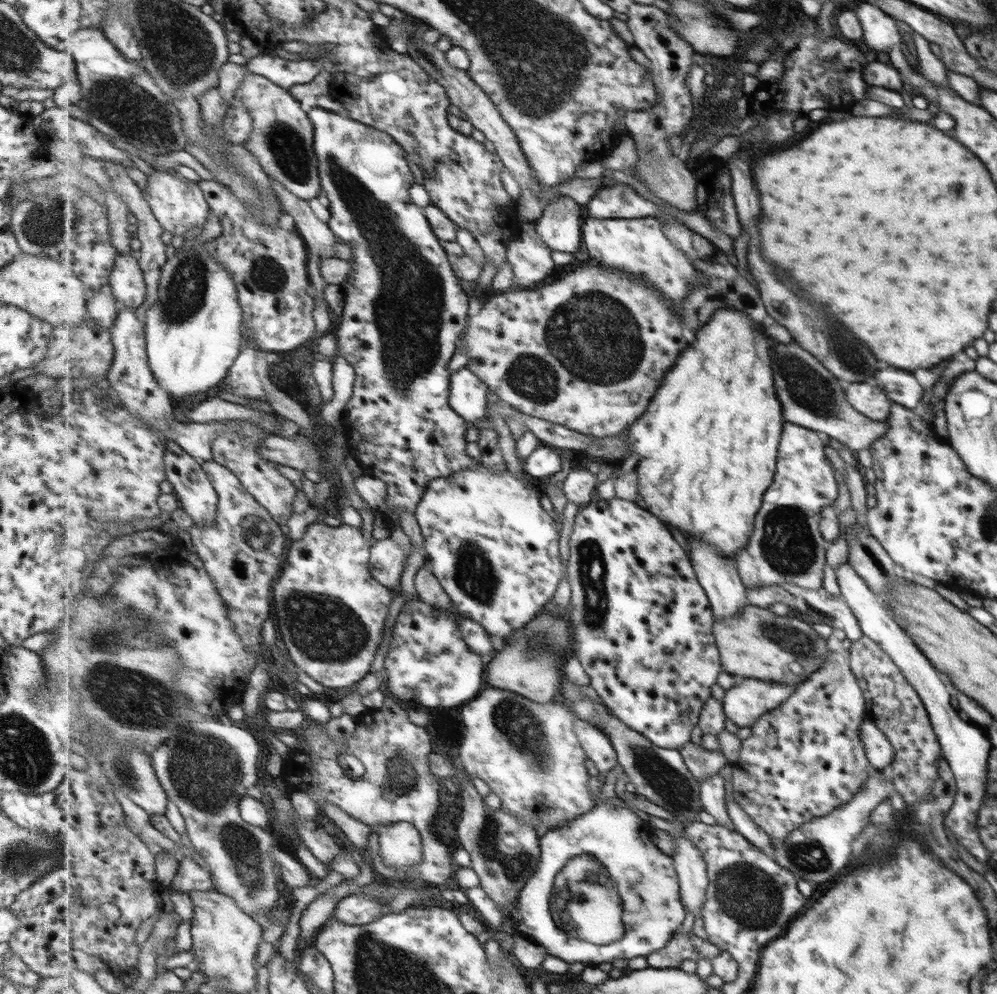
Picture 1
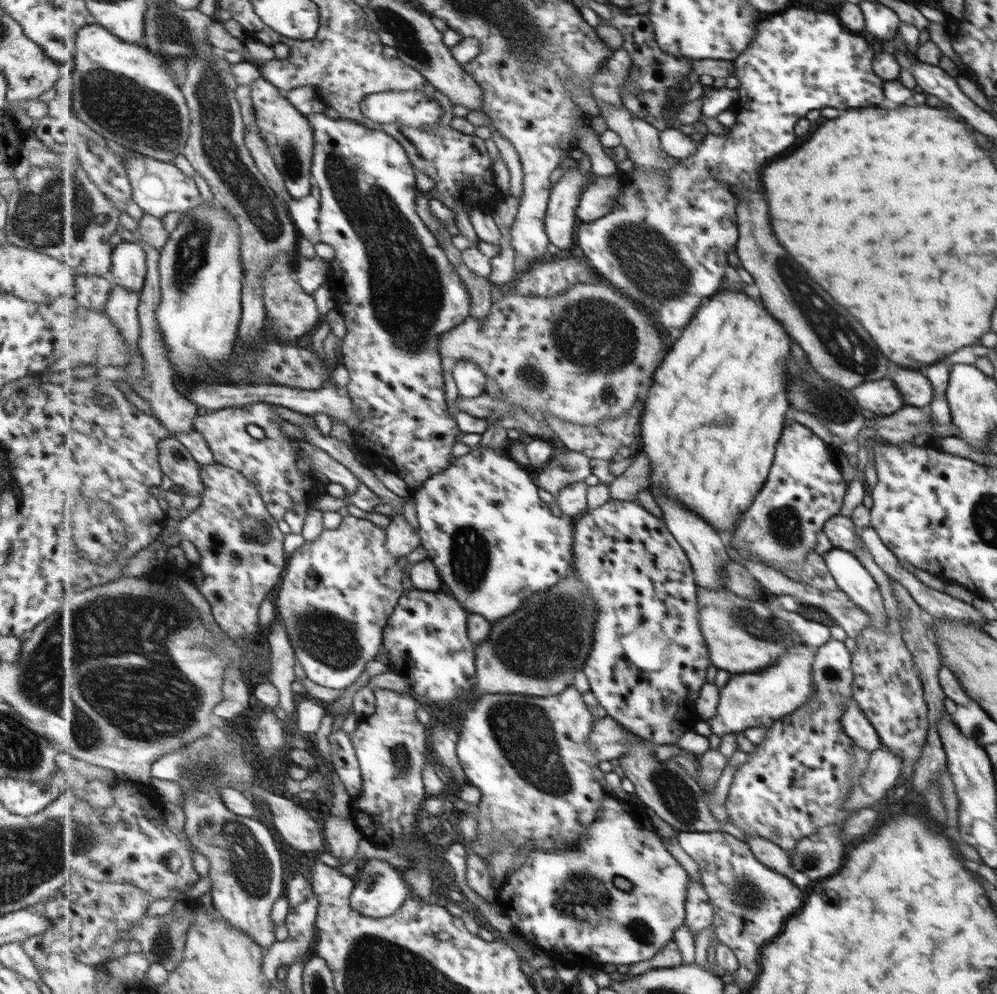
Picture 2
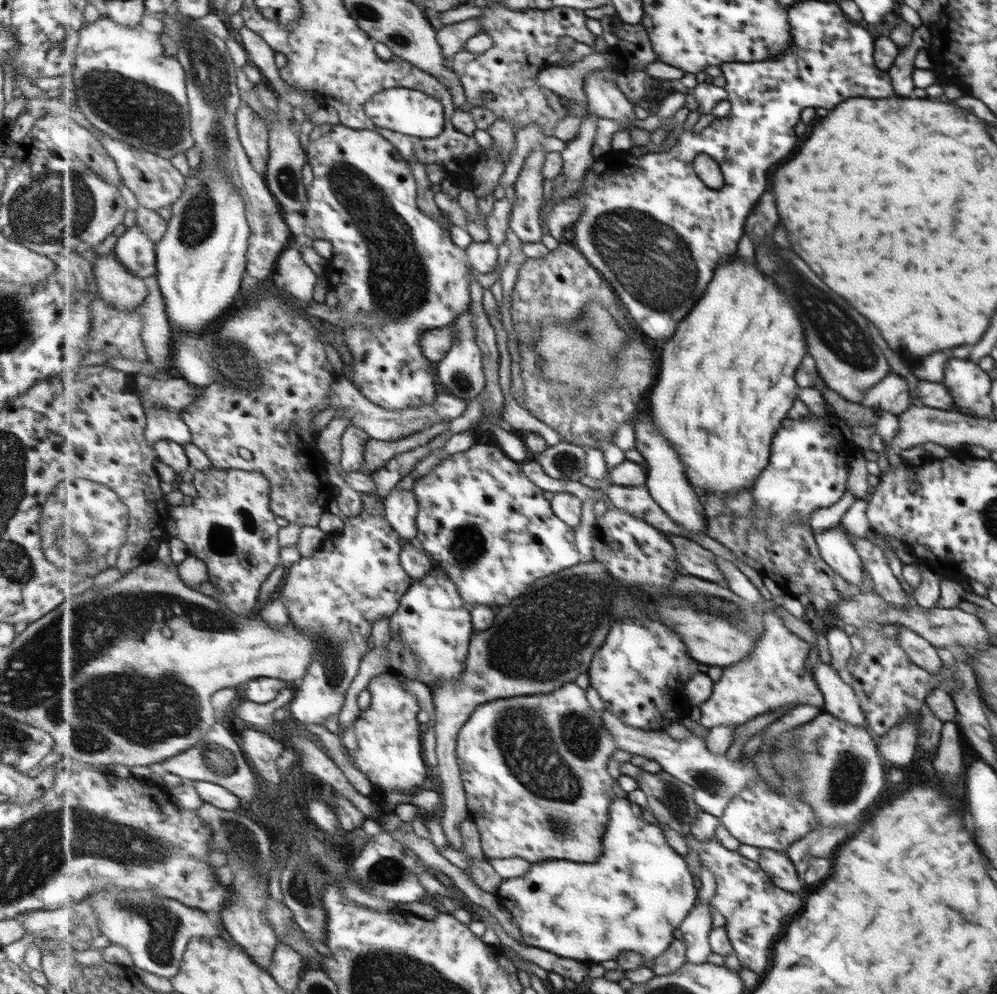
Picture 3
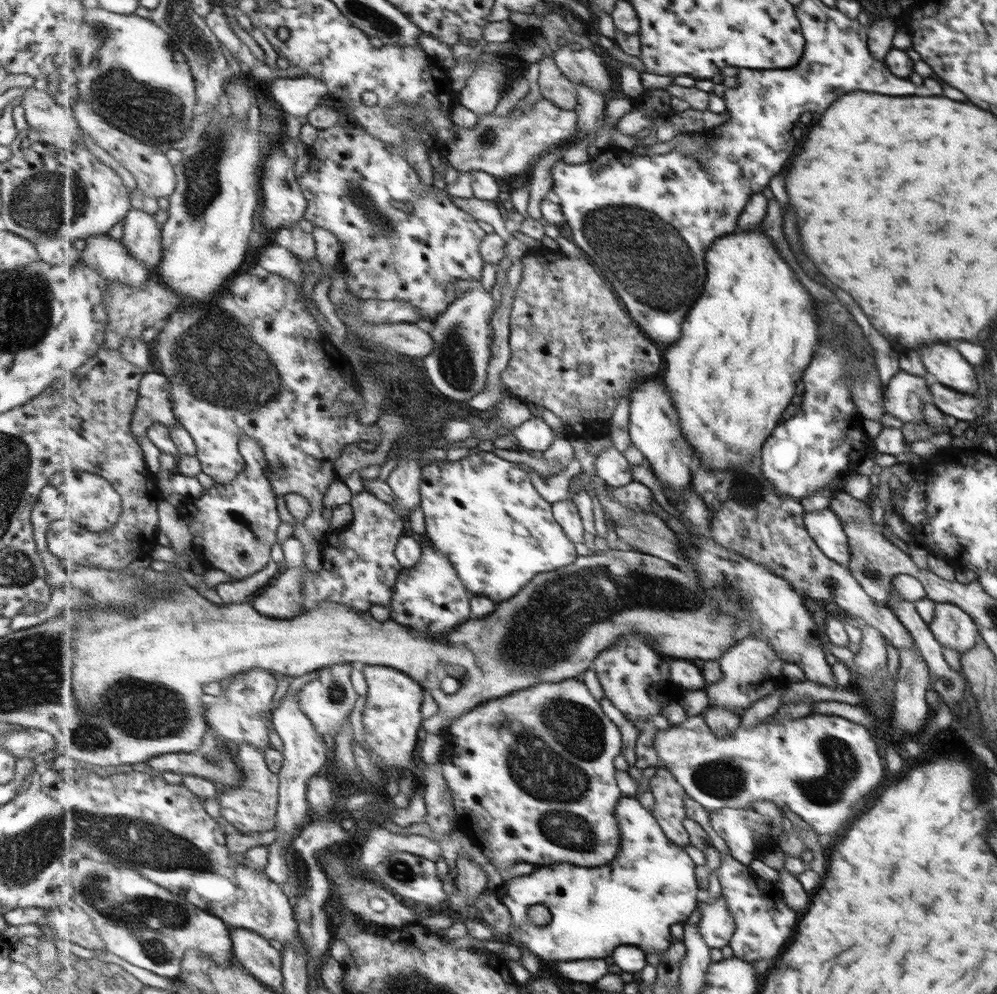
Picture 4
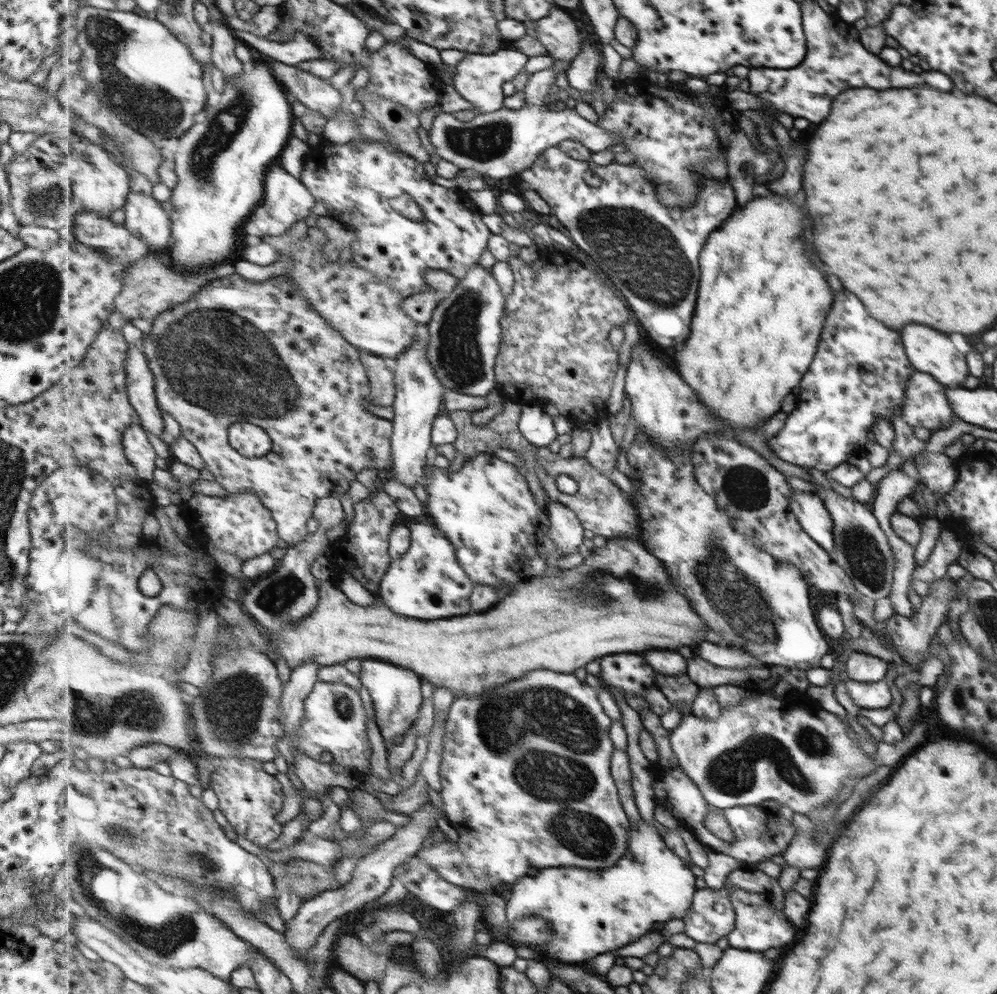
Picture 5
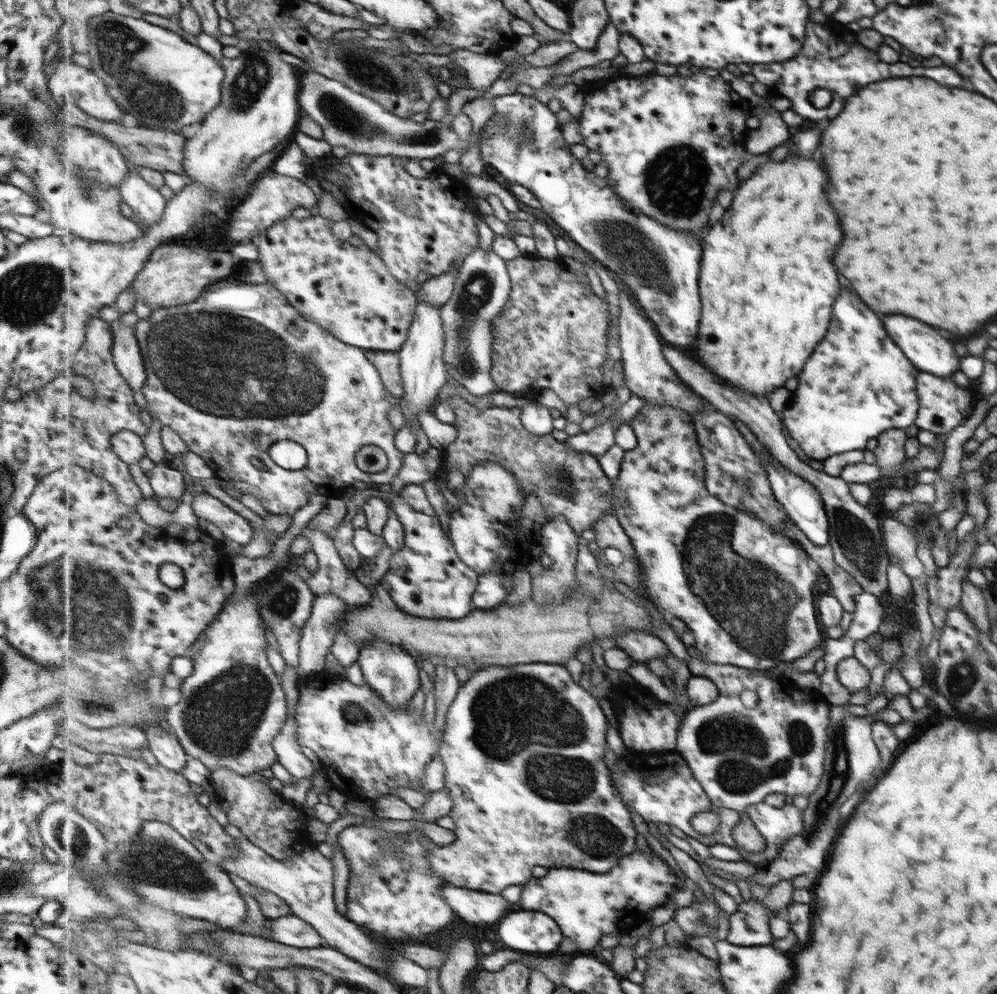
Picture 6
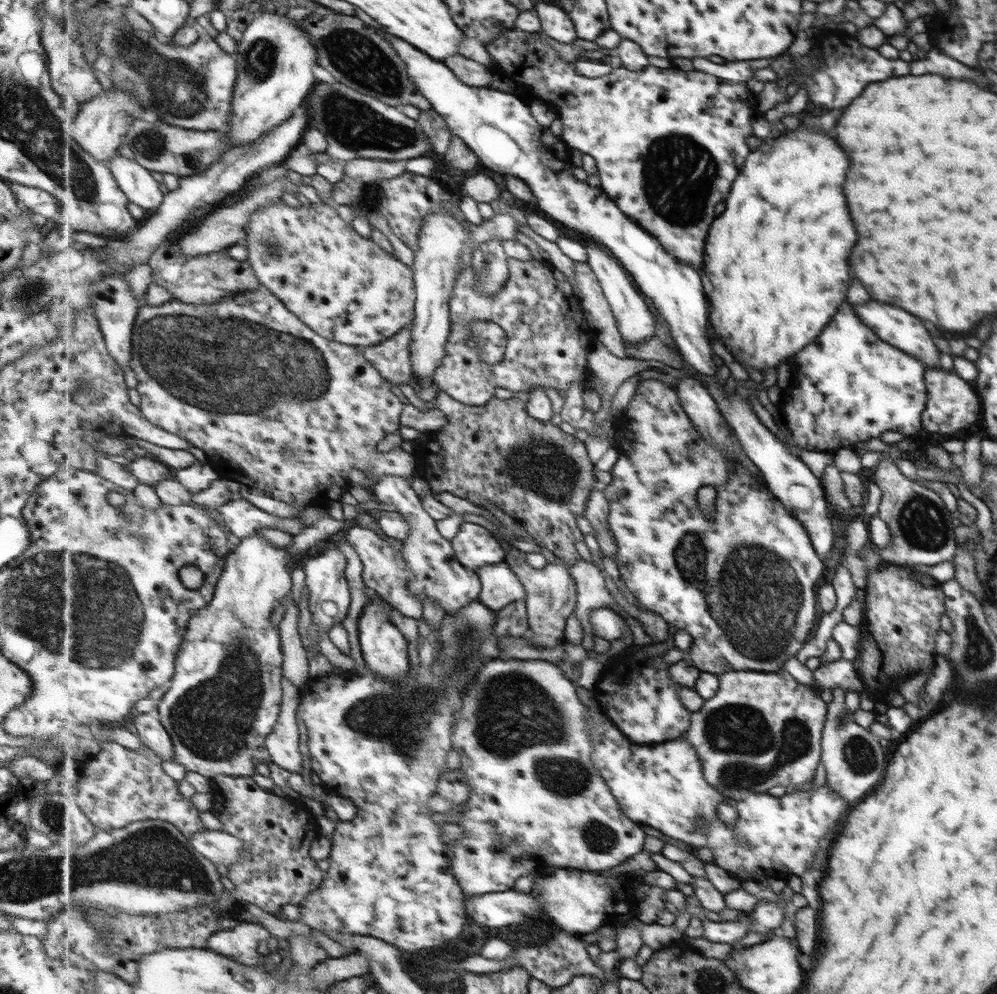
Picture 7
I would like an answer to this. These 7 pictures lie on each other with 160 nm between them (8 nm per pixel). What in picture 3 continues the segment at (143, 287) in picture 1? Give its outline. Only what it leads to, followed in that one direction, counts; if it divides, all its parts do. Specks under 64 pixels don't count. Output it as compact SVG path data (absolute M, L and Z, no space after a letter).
M136 223L117 239L114 254L135 276L147 279L158 272L156 244Z

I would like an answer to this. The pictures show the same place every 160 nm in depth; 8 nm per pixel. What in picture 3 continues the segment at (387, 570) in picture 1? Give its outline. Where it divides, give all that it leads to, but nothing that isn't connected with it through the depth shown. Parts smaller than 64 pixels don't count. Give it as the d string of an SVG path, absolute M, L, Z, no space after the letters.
M393 488L385 498L386 517L404 542L418 537L418 498L413 490Z

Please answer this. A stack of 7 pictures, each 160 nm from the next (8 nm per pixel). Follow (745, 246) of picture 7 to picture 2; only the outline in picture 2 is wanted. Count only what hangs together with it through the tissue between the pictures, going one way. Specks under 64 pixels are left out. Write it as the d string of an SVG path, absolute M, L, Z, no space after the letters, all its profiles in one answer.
M720 289L716 294L707 298L705 303L698 309L695 320L687 325L687 330L683 332L683 336L675 342L675 346L671 348L671 356L667 356L667 364L663 364L663 368L656 371L653 378L653 384L650 388L649 398L645 402L645 412L641 422L640 437L642 438L642 449L645 455L651 459L653 469L650 472L651 489L653 486L665 488L669 490L672 498L677 498L679 502L683 502L687 508L691 508L699 516L702 516L707 523L713 525L719 532L733 532L737 520L741 519L741 514L749 508L754 502L754 496L763 486L767 478L769 468L773 463L773 450L779 434L781 434L781 424L785 418L785 410L789 408L789 402L785 398L785 382L783 382L783 370L785 370L785 358L789 356L789 338L783 332L781 324L771 318L763 306L751 297L740 291Z

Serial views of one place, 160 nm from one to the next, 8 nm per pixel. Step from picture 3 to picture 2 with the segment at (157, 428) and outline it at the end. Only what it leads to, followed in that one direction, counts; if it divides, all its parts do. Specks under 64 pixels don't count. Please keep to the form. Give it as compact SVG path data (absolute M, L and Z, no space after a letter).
M137 237L146 249L148 273L146 276L146 284L143 287L138 308L140 320L142 322L142 340L140 340L141 350L146 360L146 376L140 380L139 385L135 385L134 391L147 402L153 412L153 416L161 421L161 424L169 430L169 437L176 437L181 432L191 432L194 428L195 418L202 412L195 402L189 402L184 394L181 394L175 384L173 384L173 376L176 371L172 367L172 362L168 357L165 343L162 339L162 330L157 322L156 312L161 302L162 286L160 283L160 258L161 253L151 243Z

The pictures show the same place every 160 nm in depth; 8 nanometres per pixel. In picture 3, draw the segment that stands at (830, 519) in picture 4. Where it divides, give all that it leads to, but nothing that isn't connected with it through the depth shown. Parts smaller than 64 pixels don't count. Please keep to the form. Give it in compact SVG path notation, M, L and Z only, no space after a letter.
M840 526L813 534L821 557L839 576L843 577L853 587L859 587L863 582L862 561L849 541L848 534Z

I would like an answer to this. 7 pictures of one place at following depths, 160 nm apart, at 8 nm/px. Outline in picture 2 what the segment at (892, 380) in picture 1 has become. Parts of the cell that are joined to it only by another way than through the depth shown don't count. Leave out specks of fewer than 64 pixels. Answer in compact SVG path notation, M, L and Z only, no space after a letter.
M893 368L891 380L899 384L898 390L902 394L904 405L926 409L934 400L934 388L931 388L930 382L927 382L927 378L919 372Z

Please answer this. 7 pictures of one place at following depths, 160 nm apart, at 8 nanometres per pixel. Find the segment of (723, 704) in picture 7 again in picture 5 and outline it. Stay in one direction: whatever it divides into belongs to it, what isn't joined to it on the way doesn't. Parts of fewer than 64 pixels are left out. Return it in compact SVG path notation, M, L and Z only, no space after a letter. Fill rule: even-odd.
M703 641L699 644L699 651L699 656L703 656L705 661L717 667L740 671L745 668L765 666L755 656L747 654L747 652L743 652L739 648L721 648L717 644ZM750 687L747 697L735 706L723 706L722 716L718 720L699 718L692 713L671 730L670 741L678 758L678 766L694 780L713 807L724 810L737 806L757 807L763 800L773 800L787 806L793 813L807 815L836 798L850 776L861 778L877 766L875 760L871 760L859 745L856 746L848 735L851 728L836 714L821 707L807 711L801 705L797 705L794 711L783 712L779 699L759 694Z

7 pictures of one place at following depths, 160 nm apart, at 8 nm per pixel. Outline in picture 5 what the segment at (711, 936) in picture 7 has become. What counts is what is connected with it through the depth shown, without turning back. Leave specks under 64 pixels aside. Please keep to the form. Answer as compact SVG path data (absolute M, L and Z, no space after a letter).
M728 885L728 899L734 912L733 929L727 934L730 948L743 949L751 952L762 952L769 948L781 948L793 938L793 930L785 915L779 910L771 910L767 894L751 894L738 887Z

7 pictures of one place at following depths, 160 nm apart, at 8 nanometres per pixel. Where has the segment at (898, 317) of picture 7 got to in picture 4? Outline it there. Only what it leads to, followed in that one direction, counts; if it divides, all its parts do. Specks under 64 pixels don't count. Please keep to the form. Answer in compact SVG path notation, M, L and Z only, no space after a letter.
M929 344L919 352L925 370L938 384L967 395L977 390L975 374L969 362L965 362L965 358L957 350L945 344Z

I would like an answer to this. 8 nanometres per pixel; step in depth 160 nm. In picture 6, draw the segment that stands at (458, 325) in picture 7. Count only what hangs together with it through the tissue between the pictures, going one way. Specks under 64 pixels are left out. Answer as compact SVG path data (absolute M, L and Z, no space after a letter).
M521 256L514 258L513 260L506 261L510 271L510 277L512 278L512 291L510 292L510 300L507 303L506 308L502 314L494 320L494 366L492 366L492 377L497 386L497 390L501 390L506 393L527 393L527 397L536 399L540 396L541 392L547 392L547 389L554 391L555 395L563 401L566 409L578 405L581 400L591 397L601 397L605 394L605 387L603 380L605 380L605 374L603 374L603 364L607 362L609 358L609 346L607 346L607 330L610 330L609 321L609 304L605 300L601 300L589 285L584 285L578 280L578 276L575 273L567 270L567 266L560 259L551 260L545 257L535 256Z

